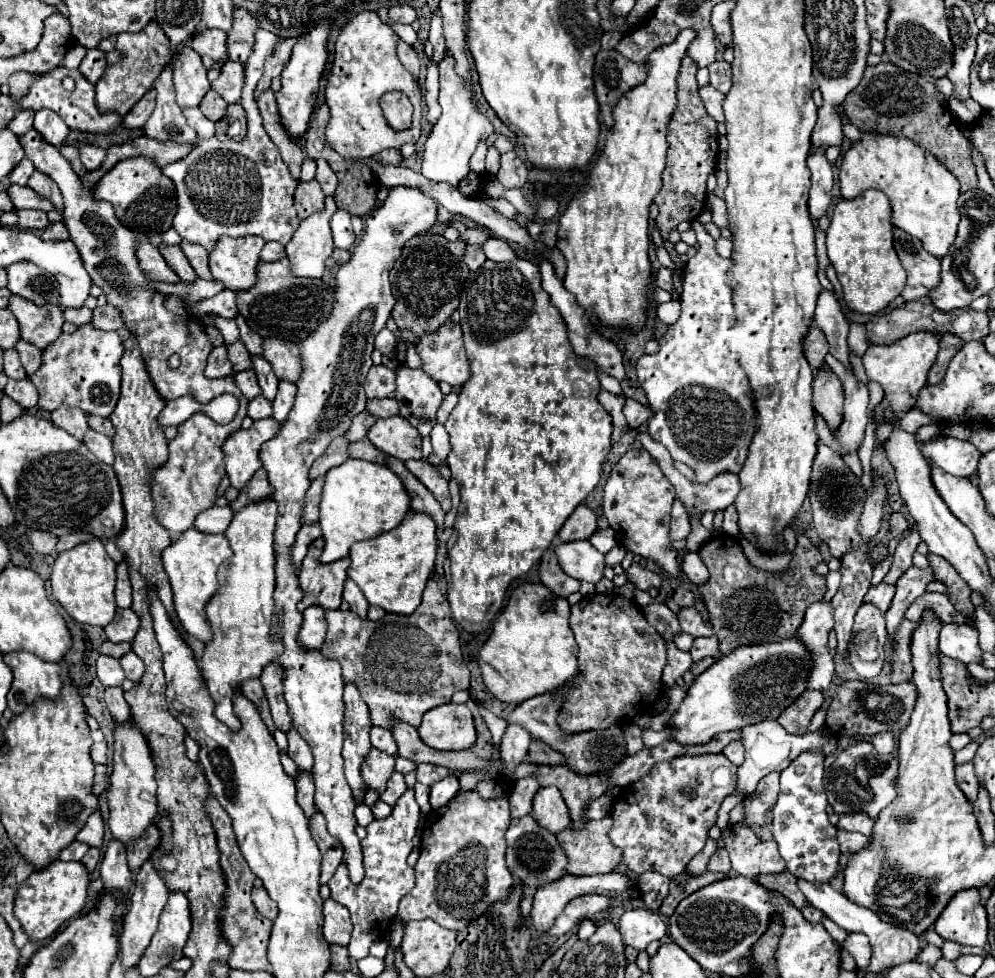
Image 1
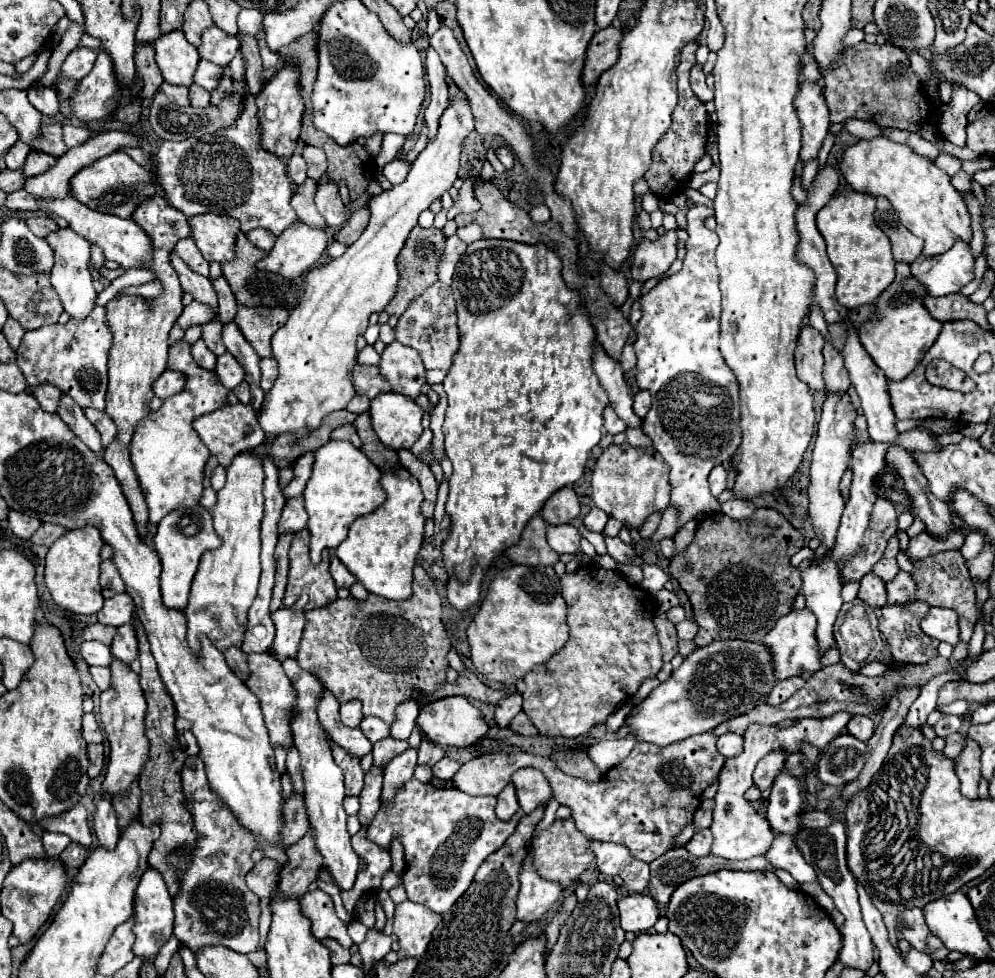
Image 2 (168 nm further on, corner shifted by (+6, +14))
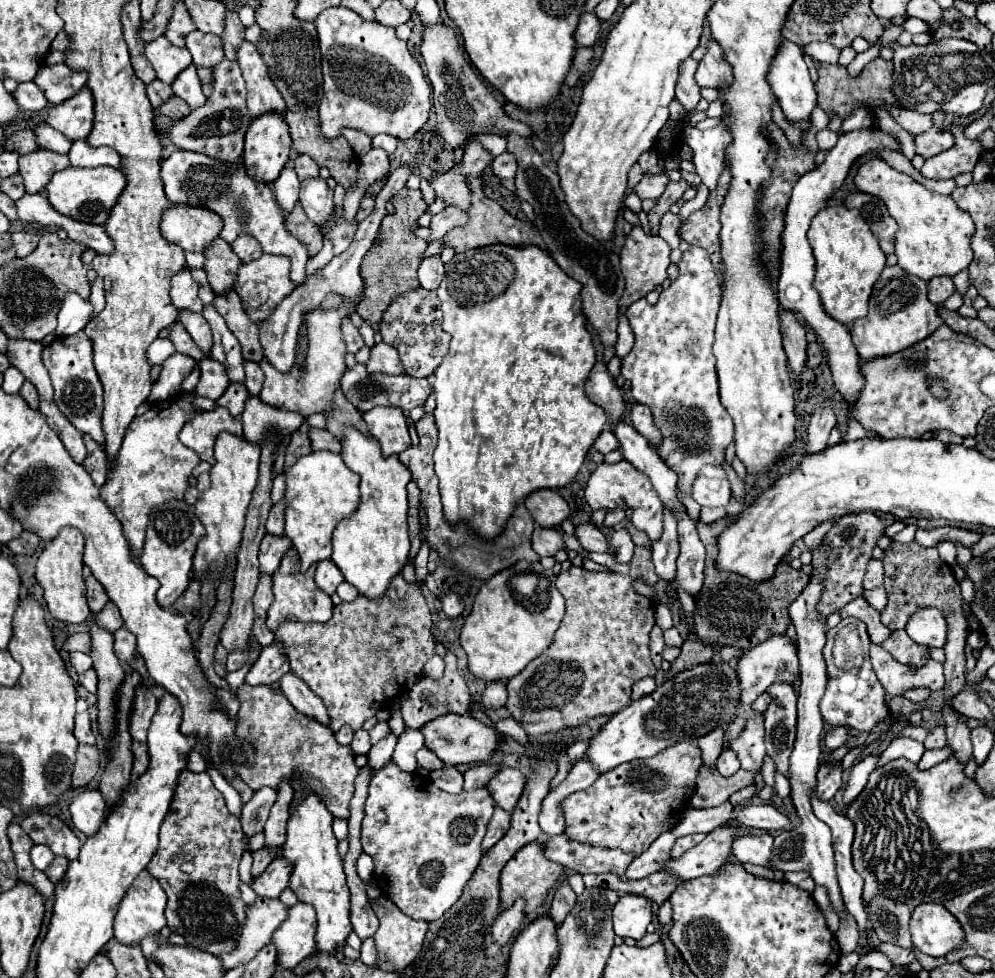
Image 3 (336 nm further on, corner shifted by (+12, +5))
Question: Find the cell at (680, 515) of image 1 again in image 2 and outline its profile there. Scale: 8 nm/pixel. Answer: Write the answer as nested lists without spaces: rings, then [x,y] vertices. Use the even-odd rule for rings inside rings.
[[[652,514],[650,518],[646,518],[646,520],[644,520],[644,524],[638,528],[640,538],[650,538],[650,536],[656,532],[656,528],[658,528],[660,518],[662,518],[662,514]]]

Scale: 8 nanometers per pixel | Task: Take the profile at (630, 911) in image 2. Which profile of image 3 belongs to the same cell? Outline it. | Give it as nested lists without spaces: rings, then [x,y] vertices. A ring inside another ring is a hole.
[[[624,895],[618,899],[616,907],[612,909],[612,921],[614,921],[614,933],[616,935],[632,937],[638,941],[646,935],[646,927],[652,923],[652,903],[640,895]]]

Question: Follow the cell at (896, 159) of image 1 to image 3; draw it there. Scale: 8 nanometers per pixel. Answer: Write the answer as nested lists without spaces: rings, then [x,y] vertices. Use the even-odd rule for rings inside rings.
[[[868,159],[862,163],[854,177],[854,187],[860,193],[870,193],[884,201],[888,213],[898,223],[896,233],[896,257],[898,265],[924,281],[936,275],[954,277],[958,271],[972,263],[970,237],[974,233],[974,223],[966,211],[958,209],[952,197],[934,193],[922,183],[914,181],[910,175],[896,171],[884,159]]]

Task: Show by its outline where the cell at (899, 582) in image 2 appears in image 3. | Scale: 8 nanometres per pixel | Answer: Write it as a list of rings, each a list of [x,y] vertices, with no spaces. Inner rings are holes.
[[[878,587],[878,589],[870,589],[870,591],[864,591],[862,595],[864,595],[864,599],[866,599],[866,601],[868,601],[868,603],[870,603],[874,609],[878,609],[878,611],[882,611],[882,609],[886,607],[886,603],[888,603],[884,587]]]

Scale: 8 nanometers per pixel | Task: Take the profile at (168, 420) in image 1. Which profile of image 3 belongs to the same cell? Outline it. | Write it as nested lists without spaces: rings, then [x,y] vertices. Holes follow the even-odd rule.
[[[174,353],[170,355],[164,363],[162,363],[162,371],[158,381],[152,385],[152,393],[148,397],[150,403],[158,403],[158,401],[166,401],[168,397],[176,395],[182,391],[182,381],[184,377],[190,375],[192,367],[194,367],[194,359],[182,353]]]

